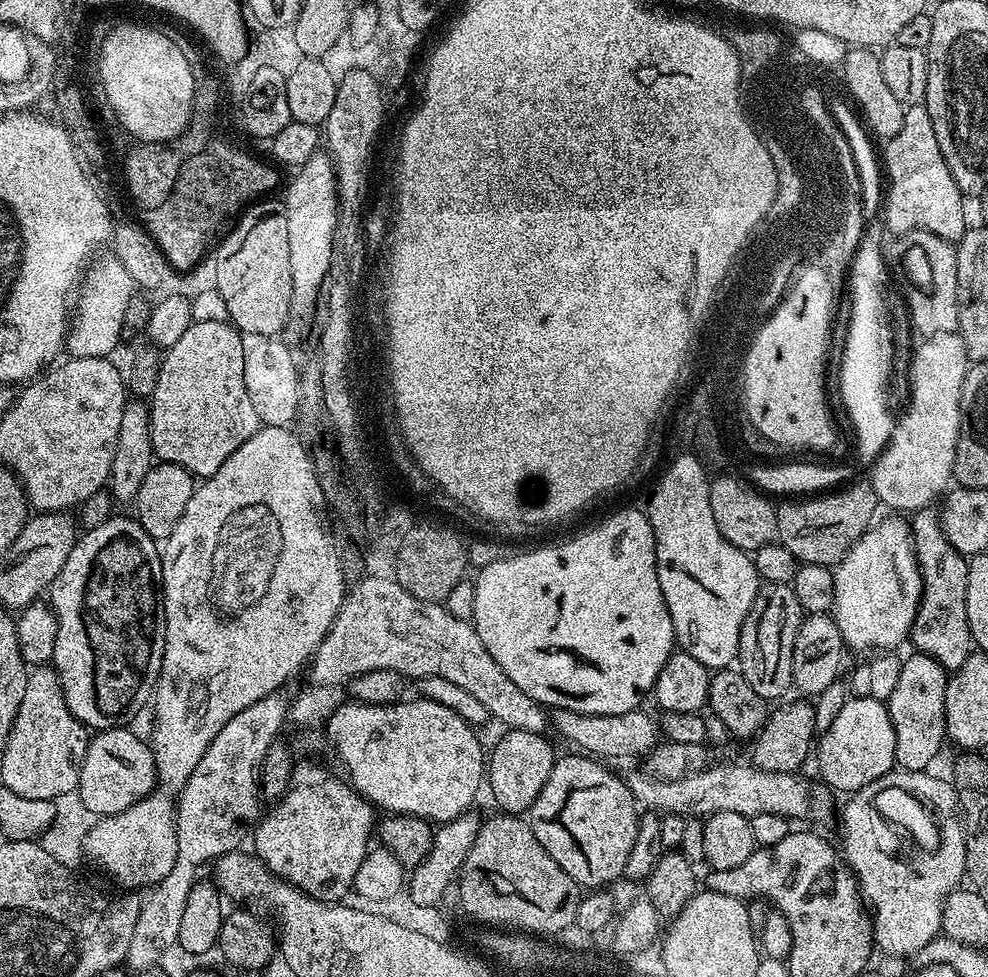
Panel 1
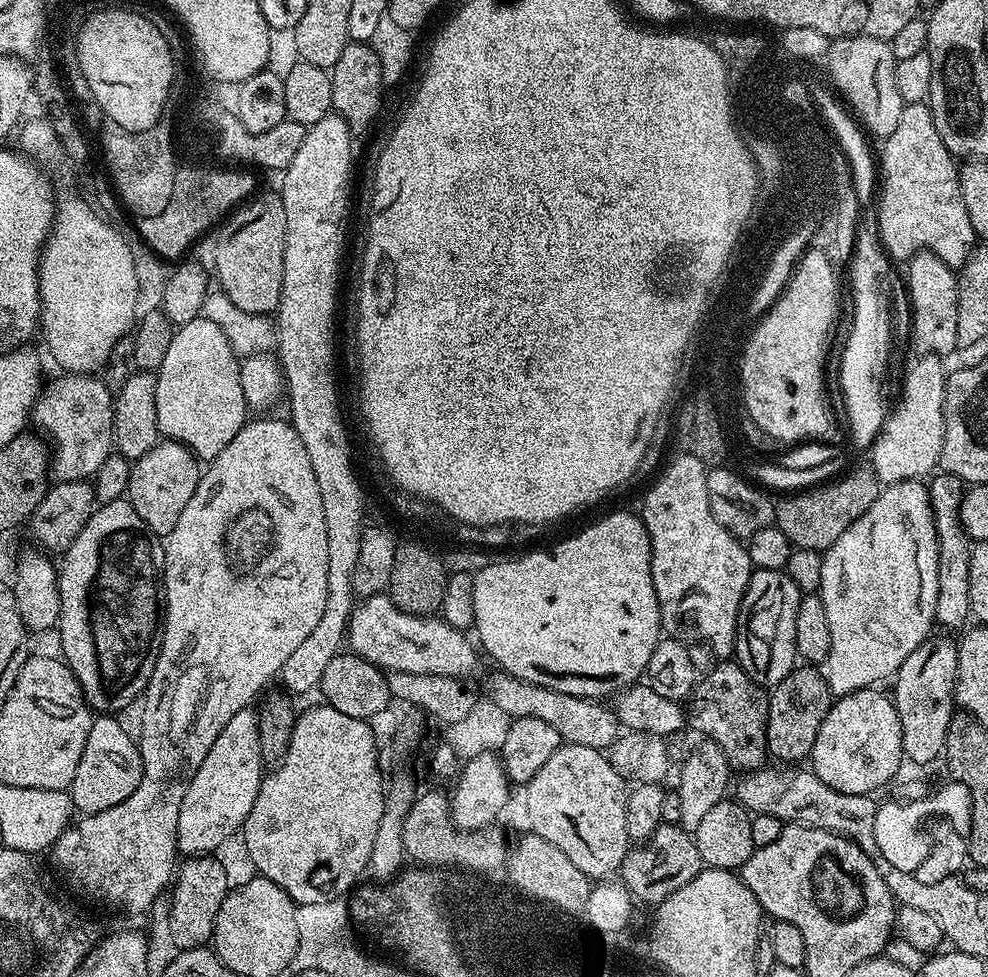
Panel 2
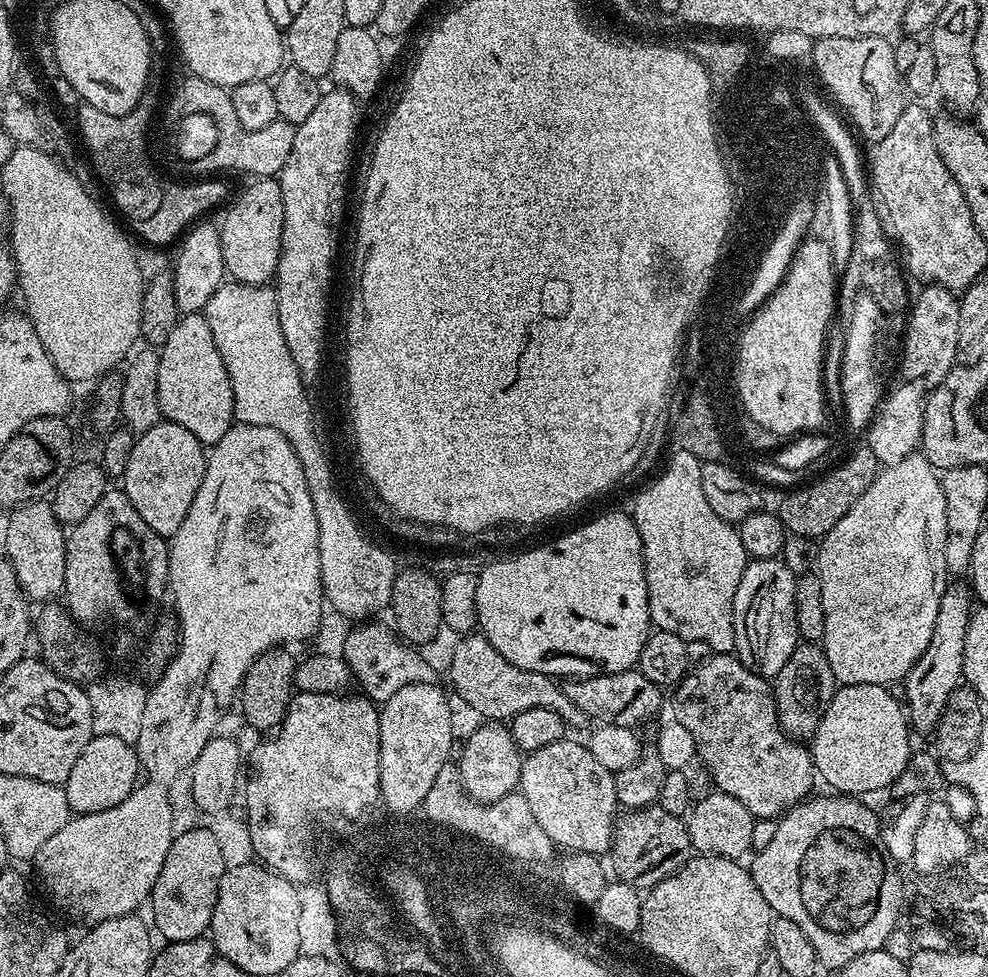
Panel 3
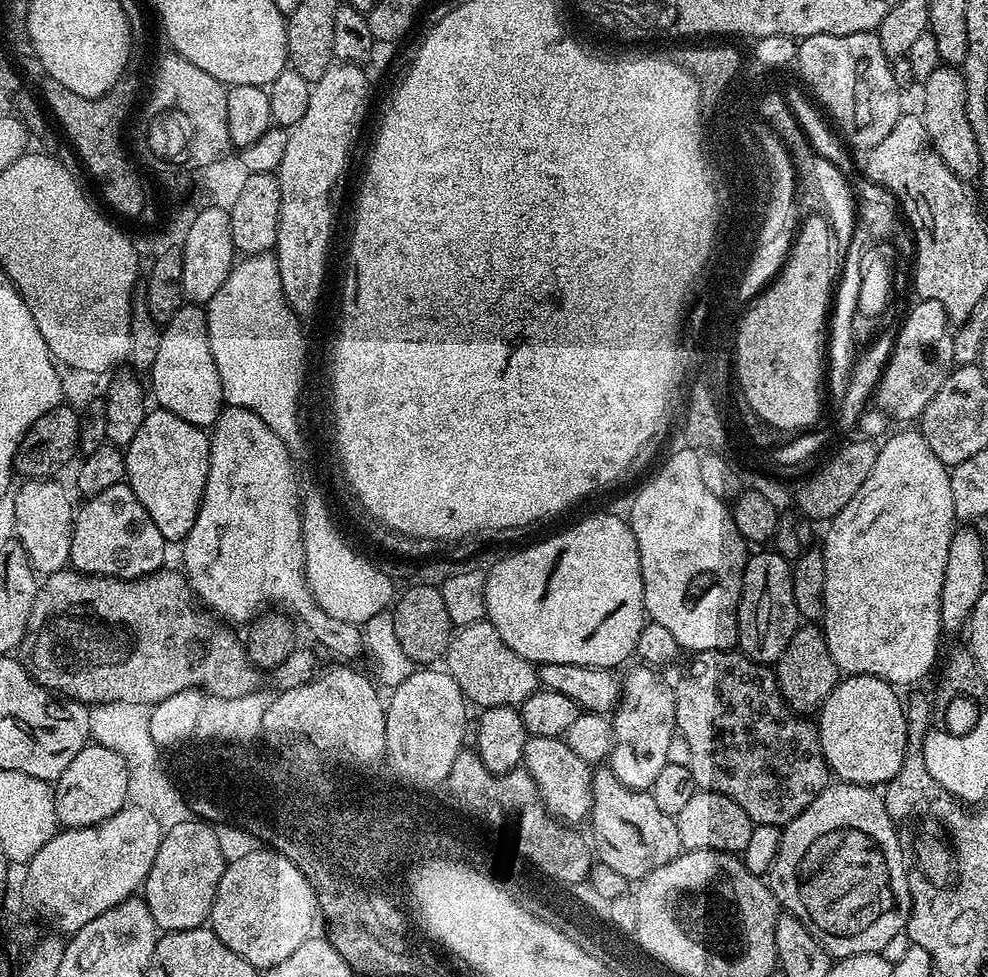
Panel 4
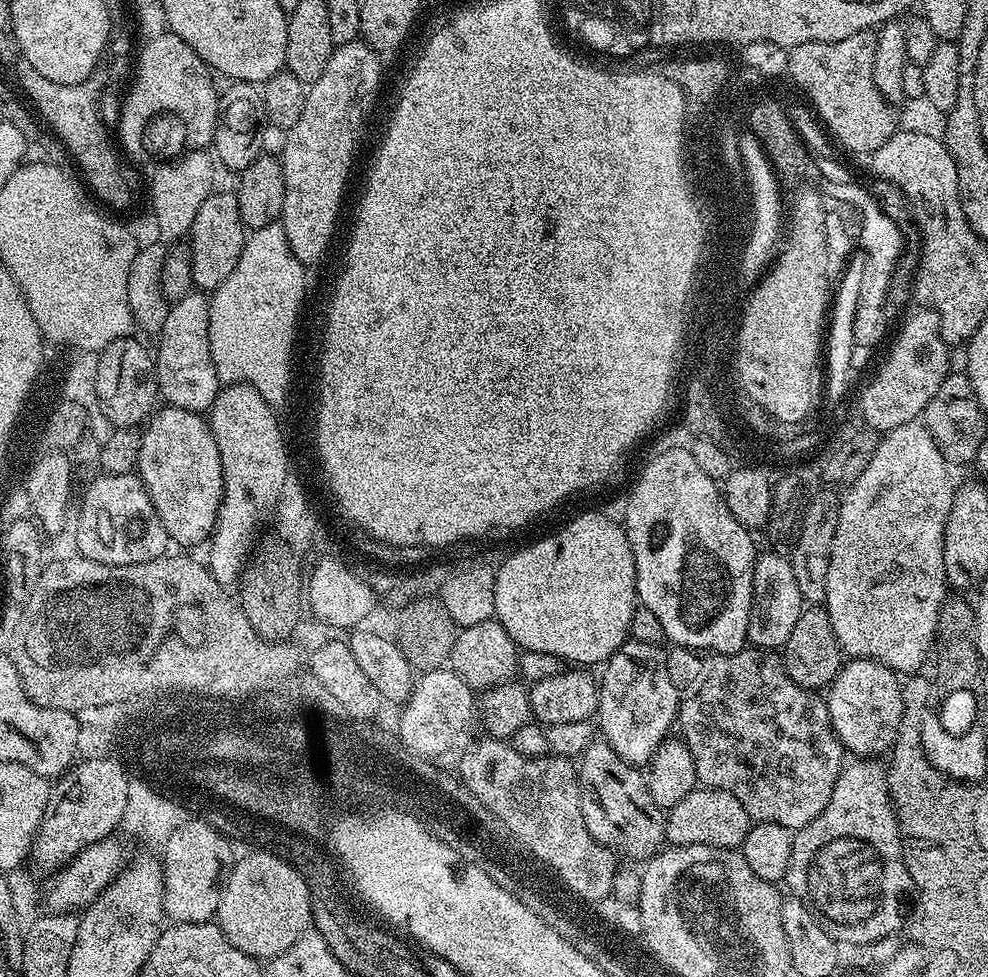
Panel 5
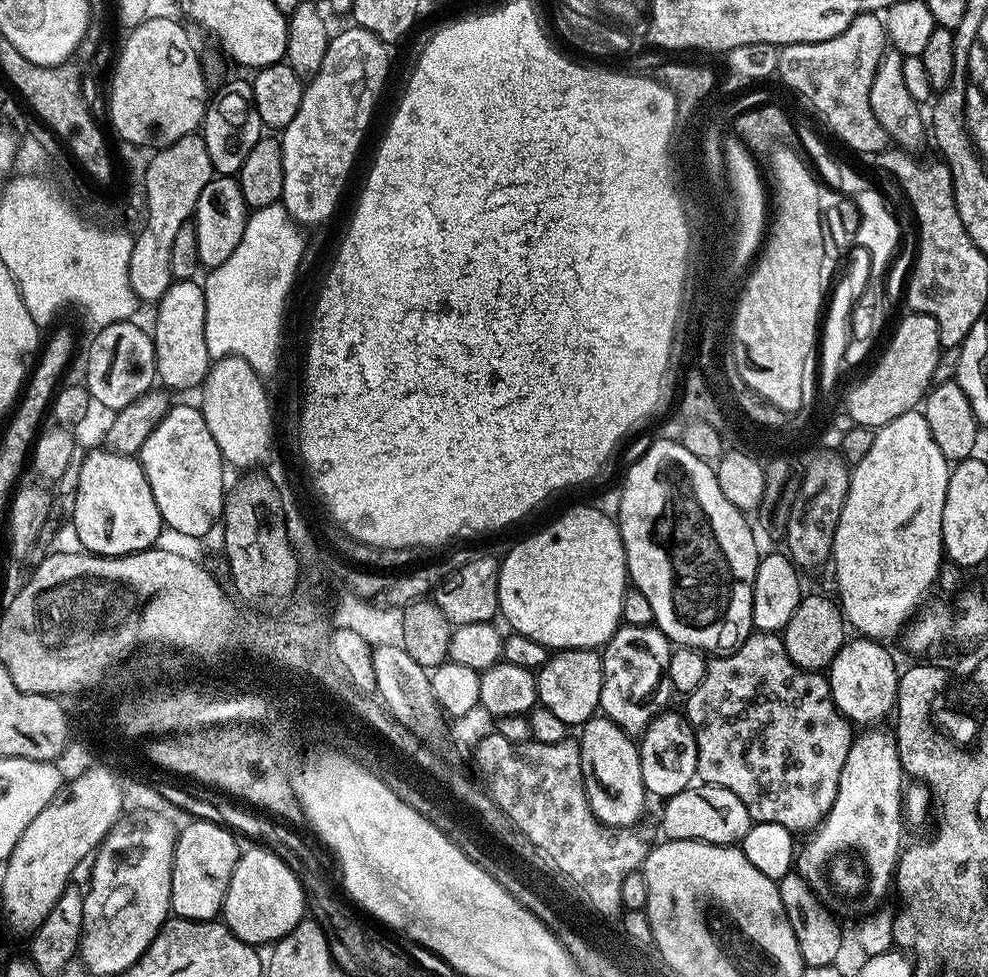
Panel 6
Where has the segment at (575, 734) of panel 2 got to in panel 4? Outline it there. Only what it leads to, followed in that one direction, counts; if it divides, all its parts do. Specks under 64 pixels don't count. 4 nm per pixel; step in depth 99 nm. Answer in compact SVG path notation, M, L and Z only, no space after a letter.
M487 618L461 628L453 635L448 644L447 660L446 671L454 678L454 682L458 682L465 701L472 703L473 700L478 706L477 709L480 710L494 706L519 706L523 700L530 698L538 690L537 665L514 654L514 650L510 650L510 646L506 646L506 642L502 642L498 630L494 630L494 626Z

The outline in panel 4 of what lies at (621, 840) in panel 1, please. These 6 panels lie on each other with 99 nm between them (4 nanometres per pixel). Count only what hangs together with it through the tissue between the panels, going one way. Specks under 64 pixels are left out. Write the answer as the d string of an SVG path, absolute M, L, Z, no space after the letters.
M529 736L524 747L523 767L527 768L532 781L538 786L540 797L548 811L557 820L580 826L589 819L592 810L592 773L590 764L583 761L559 736Z

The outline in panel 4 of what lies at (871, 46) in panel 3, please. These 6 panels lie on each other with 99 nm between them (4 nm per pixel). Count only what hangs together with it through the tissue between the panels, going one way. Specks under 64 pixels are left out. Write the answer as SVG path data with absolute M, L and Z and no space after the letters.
M875 31L855 32L841 36L838 34L805 36L799 41L795 60L803 75L811 81L811 95L832 120L836 119L835 127L853 149L856 147L867 150L878 146L878 142L882 142L882 138L886 138L886 134L894 130L894 122L898 122L898 118L902 115L902 108L900 108L902 89L892 73L892 61L882 50L882 42Z

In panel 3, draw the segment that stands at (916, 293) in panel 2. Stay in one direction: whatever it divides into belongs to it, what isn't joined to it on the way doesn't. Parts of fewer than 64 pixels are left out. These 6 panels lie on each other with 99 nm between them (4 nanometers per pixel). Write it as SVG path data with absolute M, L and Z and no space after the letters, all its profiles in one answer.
M924 284L921 289L912 304L912 310L910 306L907 313L902 347L903 379L924 386L935 386L942 382L942 378L946 378L956 364L960 302L957 293L941 284Z

